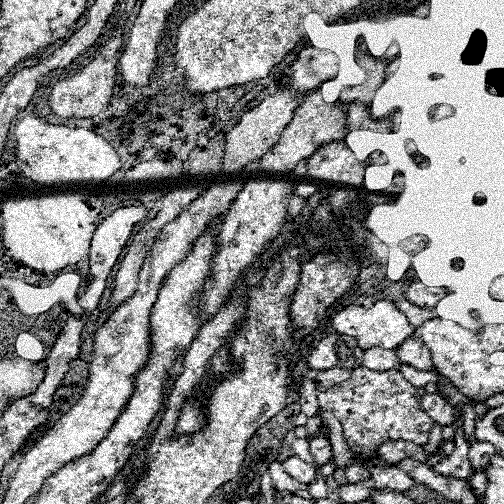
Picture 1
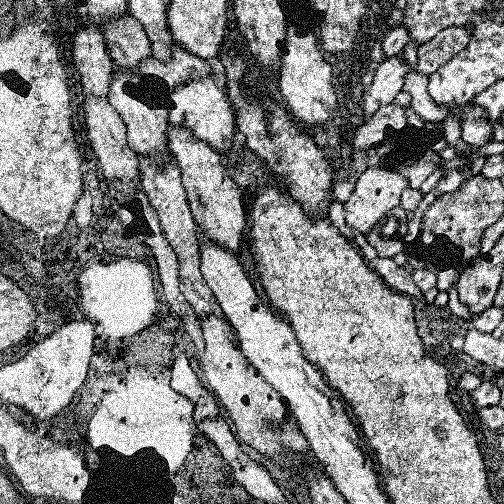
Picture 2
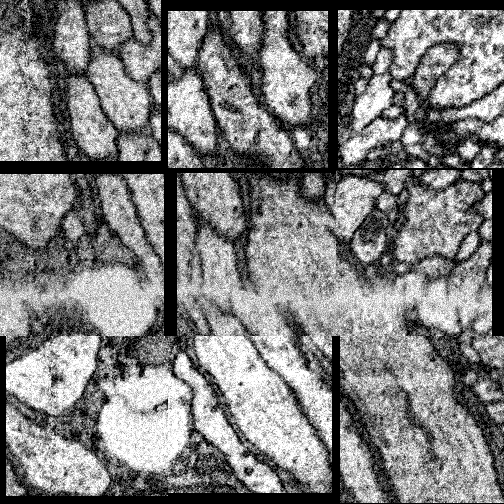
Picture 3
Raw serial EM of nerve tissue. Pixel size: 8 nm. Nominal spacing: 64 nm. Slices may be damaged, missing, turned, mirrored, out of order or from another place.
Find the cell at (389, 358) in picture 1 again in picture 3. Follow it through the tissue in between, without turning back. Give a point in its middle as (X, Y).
(386, 202)

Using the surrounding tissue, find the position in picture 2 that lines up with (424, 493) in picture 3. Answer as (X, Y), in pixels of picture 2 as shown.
(415, 494)

